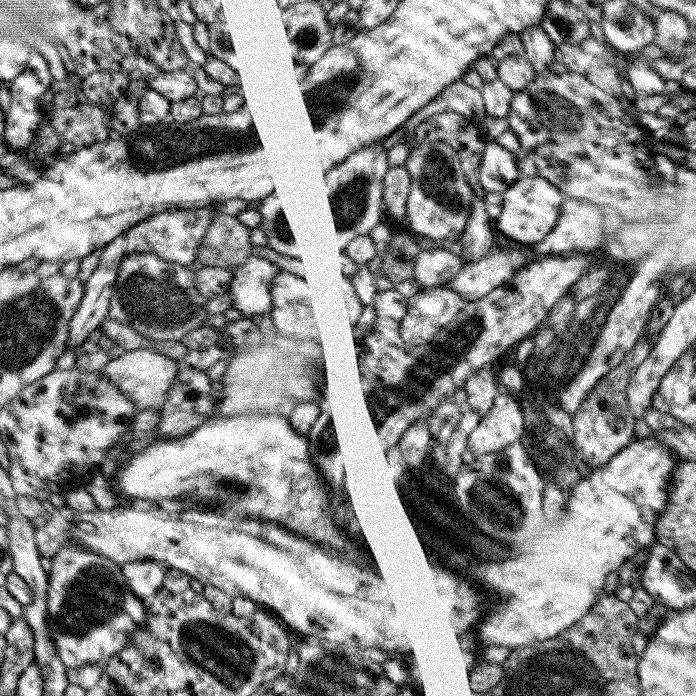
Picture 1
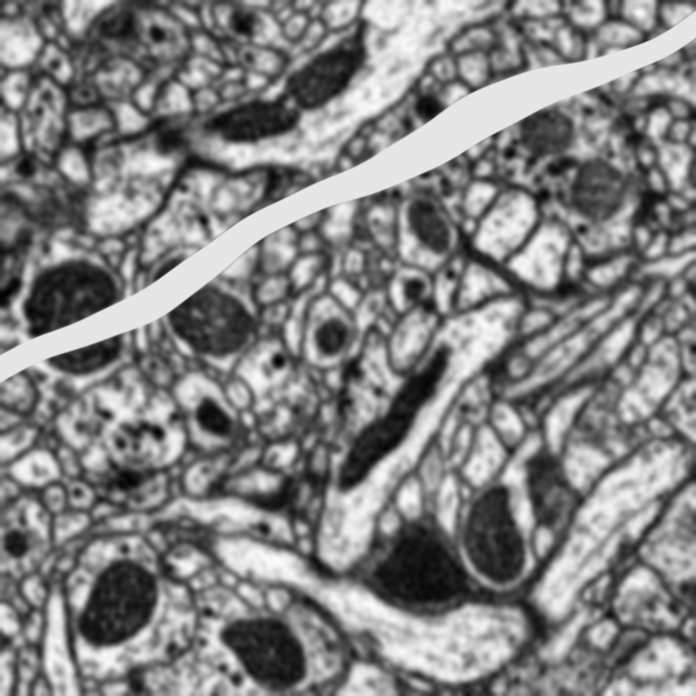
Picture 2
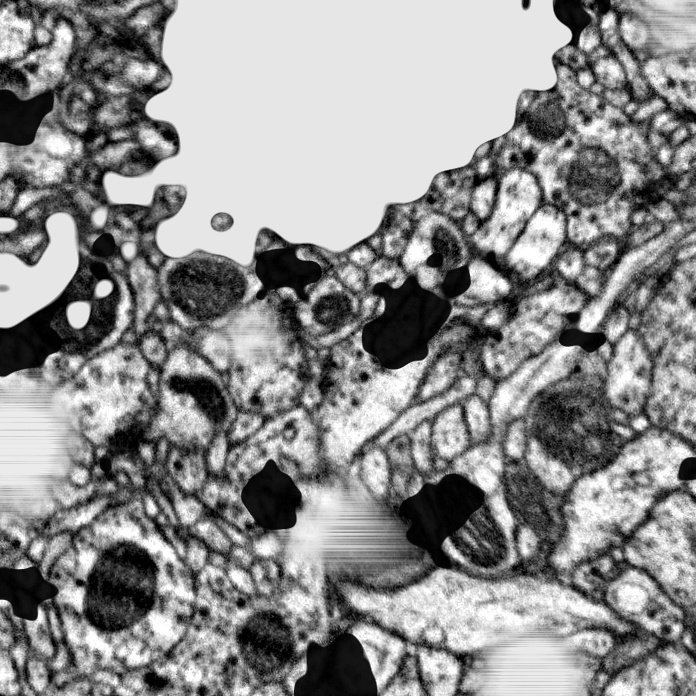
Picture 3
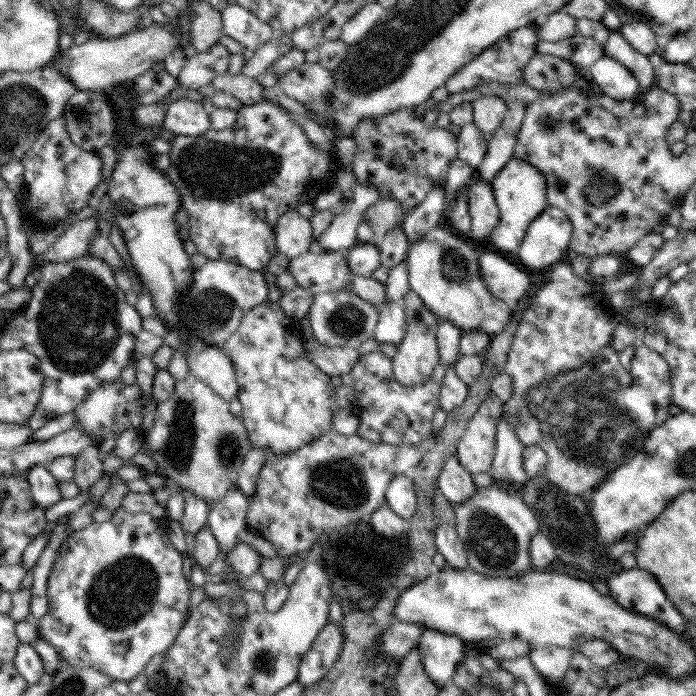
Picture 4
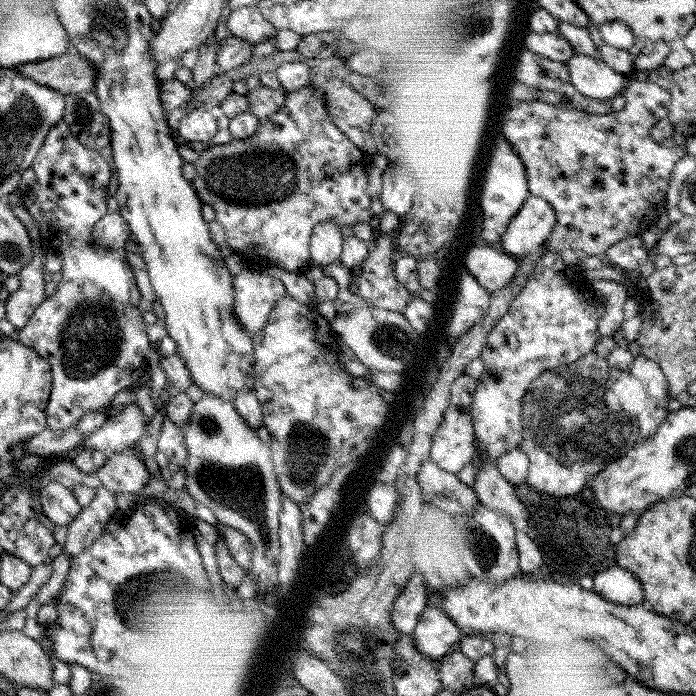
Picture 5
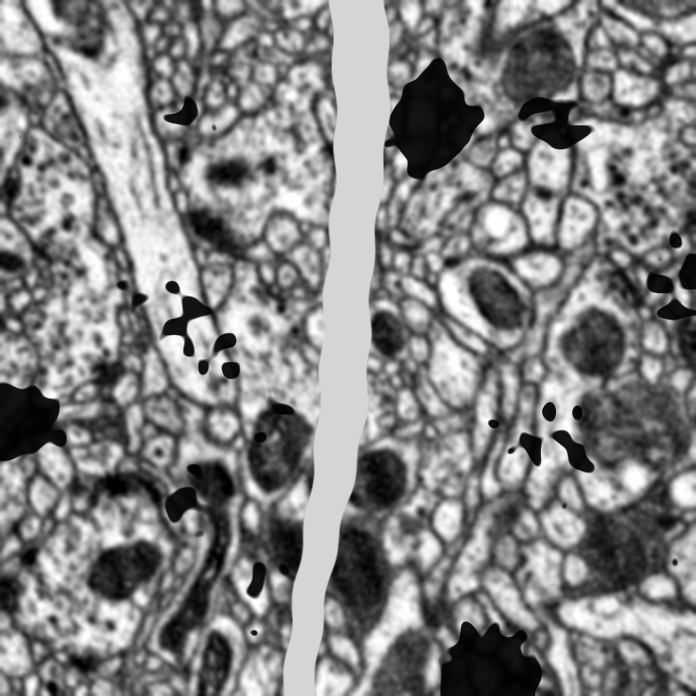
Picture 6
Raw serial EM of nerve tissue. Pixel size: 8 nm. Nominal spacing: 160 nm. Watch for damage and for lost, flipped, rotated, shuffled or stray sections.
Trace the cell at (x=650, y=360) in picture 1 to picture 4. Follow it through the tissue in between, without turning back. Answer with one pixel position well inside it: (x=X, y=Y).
(x=649, y=369)

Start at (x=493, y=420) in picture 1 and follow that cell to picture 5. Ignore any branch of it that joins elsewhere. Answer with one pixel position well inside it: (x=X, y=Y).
(x=455, y=444)

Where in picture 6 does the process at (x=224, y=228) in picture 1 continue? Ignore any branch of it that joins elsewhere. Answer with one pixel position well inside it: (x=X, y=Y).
(x=282, y=232)

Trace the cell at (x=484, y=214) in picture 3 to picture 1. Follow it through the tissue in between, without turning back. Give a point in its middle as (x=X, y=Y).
(x=500, y=167)

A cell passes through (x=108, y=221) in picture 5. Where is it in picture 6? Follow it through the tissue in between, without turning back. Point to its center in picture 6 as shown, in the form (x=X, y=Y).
(x=109, y=229)

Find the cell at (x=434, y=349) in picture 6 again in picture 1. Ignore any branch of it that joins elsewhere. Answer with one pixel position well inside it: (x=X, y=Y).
(x=435, y=308)

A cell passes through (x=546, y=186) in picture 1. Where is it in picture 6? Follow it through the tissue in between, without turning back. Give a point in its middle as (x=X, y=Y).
(x=549, y=162)

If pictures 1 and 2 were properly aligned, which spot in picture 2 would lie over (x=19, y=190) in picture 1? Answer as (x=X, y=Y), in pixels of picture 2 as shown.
(x=37, y=180)

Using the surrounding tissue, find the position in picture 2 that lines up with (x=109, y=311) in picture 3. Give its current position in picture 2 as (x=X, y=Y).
(x=120, y=340)

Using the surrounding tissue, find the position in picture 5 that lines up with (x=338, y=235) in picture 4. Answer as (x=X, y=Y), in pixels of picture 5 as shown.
(x=365, y=245)

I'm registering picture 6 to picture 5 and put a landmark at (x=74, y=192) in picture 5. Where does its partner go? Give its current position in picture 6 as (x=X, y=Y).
(x=57, y=194)

